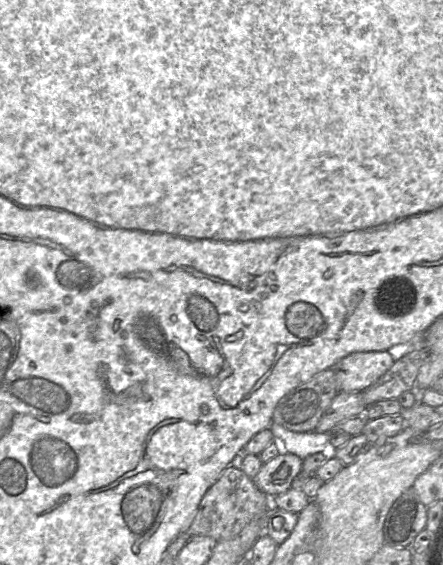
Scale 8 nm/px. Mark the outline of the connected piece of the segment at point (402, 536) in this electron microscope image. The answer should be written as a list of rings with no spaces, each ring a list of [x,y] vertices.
[[[411,487],[391,506],[384,523],[384,543],[410,549],[415,537],[426,528],[427,508]]]

